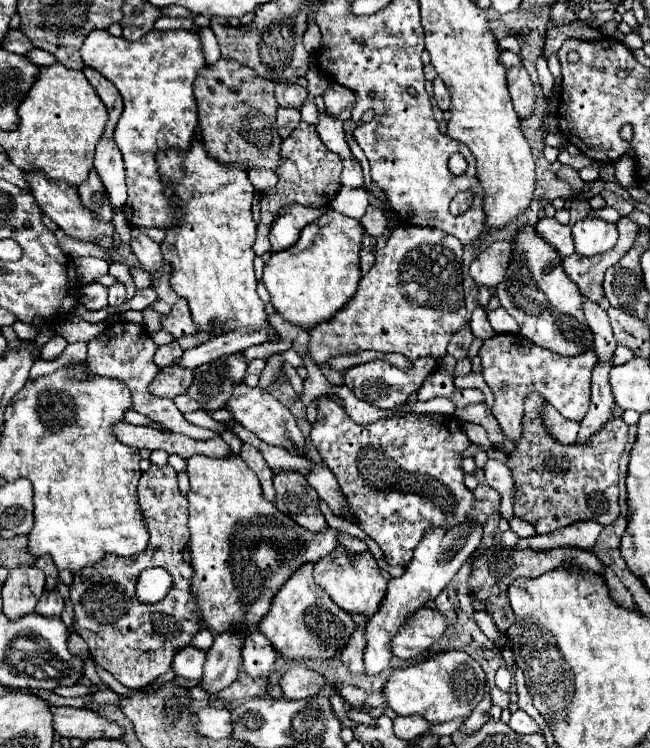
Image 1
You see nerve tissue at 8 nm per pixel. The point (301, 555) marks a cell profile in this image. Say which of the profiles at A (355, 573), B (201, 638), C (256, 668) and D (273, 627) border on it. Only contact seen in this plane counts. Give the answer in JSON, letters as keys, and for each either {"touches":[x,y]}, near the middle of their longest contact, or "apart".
{"A":{"touches":[326,553]},"B":{"touches":[208,630]},"C":{"touches":[249,634]},"D":{"touches":[282,587]}}

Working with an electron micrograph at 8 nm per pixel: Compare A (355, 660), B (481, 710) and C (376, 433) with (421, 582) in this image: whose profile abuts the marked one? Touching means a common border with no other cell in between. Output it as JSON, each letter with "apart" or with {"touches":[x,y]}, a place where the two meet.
{"A":{"touches":[364,646]},"B":"apart","C":{"touches":[431,530]}}

